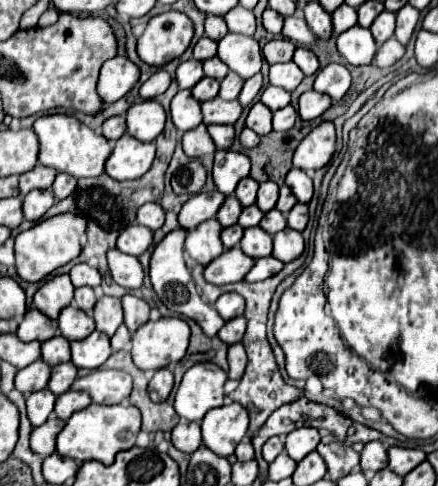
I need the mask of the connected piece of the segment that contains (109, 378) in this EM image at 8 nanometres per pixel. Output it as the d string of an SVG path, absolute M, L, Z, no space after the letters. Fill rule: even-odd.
M95 370L83 378L77 378L73 390L85 390L95 404L121 404L129 398L133 380L121 370Z

